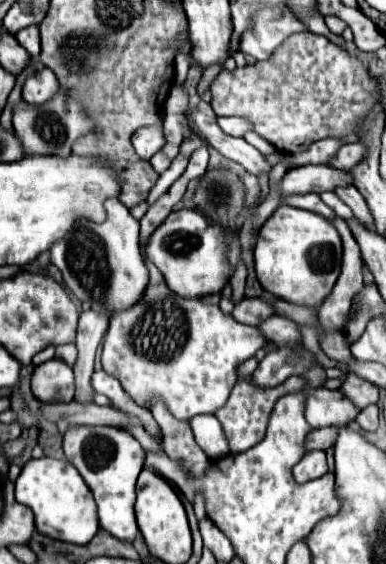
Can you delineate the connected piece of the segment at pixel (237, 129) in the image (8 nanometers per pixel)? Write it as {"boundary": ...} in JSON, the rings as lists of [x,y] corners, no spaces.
{"boundary":[[[219,117],[217,123],[227,135],[233,135],[233,137],[243,137],[243,133],[251,129],[251,123],[243,117]]]}

